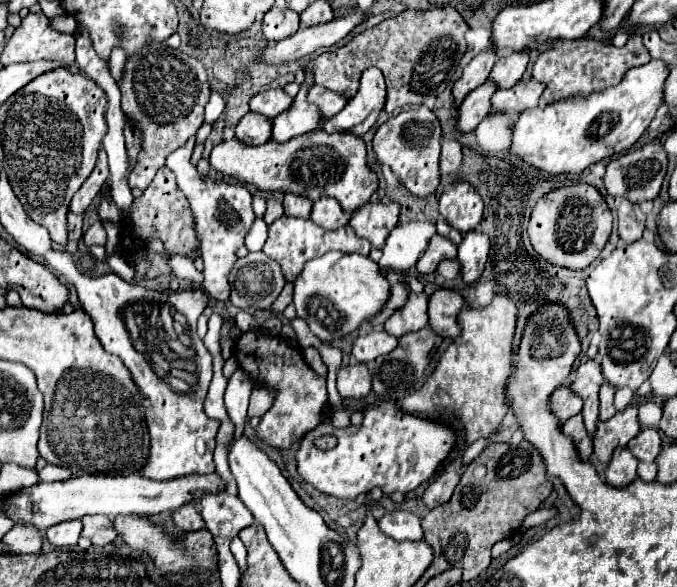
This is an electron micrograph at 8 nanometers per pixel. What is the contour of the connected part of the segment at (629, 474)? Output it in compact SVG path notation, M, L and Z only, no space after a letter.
M618 447L614 449L612 459L604 471L604 481L612 487L624 487L636 479L636 467L636 457L626 447Z

